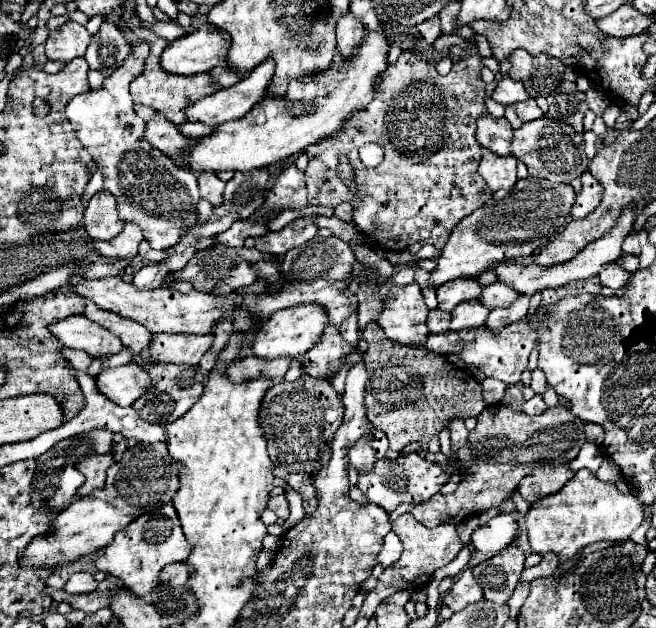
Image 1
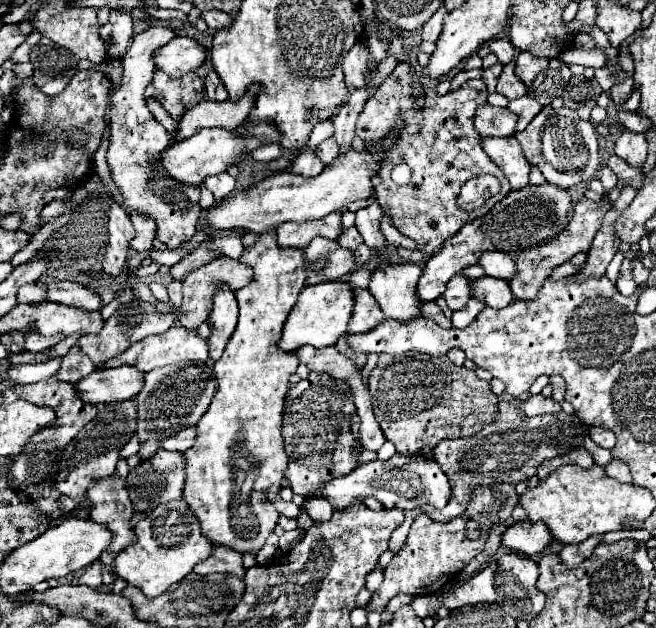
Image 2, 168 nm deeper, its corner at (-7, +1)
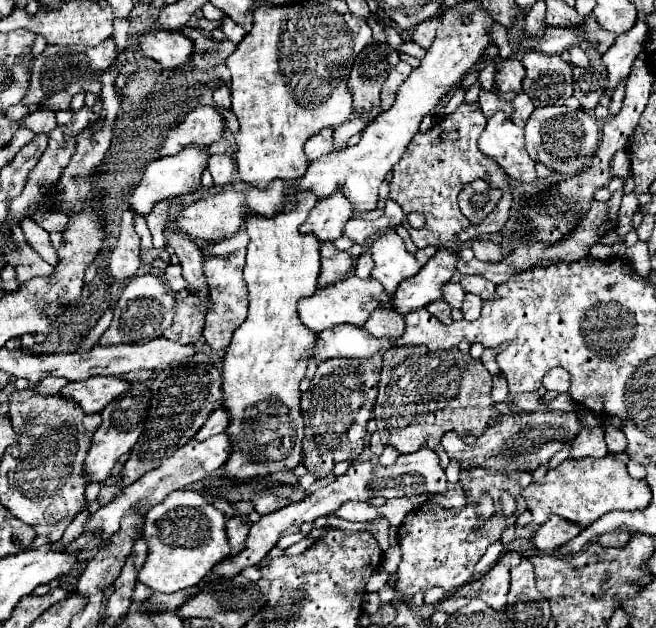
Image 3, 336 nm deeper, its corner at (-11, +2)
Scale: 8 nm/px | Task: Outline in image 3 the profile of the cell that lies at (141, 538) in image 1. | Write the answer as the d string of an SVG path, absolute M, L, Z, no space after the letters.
M188 489L170 493L160 505L148 511L144 539L148 543L148 559L138 579L152 591L162 593L196 585L216 563L230 555L224 513L206 503L200 493Z

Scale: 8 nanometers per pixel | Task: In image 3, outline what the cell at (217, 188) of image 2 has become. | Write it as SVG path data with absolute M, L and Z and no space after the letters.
M228 153L212 155L208 159L208 169L210 169L216 185L228 185L234 179L234 159Z

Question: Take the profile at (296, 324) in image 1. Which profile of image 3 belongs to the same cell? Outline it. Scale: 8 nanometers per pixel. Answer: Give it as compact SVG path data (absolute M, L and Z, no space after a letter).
M350 275L350 277L346 277L346 279L342 279L334 285L328 285L324 289L320 289L312 297L300 299L298 301L298 315L300 315L300 321L308 329L312 329L314 333L320 333L324 329L330 329L330 327L342 325L342 323L362 327L368 321L368 317L372 315L372 311L380 305L382 291L384 291L384 287L374 277L360 279L356 275Z

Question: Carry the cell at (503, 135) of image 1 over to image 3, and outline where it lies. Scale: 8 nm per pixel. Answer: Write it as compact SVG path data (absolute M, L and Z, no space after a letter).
M480 89L480 103L478 105L486 117L492 117L496 111L506 111L508 115L512 115L512 105L508 101L502 101L494 91Z

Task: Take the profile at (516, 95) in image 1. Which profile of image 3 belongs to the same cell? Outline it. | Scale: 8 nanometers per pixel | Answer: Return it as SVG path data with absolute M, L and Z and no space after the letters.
M506 59L506 61L502 61L500 69L496 69L494 83L502 93L508 93L508 91L520 93L524 75L526 75L526 69L520 59Z

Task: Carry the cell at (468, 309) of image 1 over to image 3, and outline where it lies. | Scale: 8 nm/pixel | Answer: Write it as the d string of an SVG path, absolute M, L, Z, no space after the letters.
M466 293L464 297L464 303L462 303L462 313L464 313L464 319L468 321L476 321L480 317L480 309L482 309L482 299L478 295L470 295Z

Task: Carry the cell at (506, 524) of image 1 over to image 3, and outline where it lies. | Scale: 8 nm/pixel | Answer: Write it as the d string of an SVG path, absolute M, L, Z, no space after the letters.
M552 515L552 517L534 533L532 541L534 541L534 545L536 545L536 549L538 549L540 553L550 555L550 553L556 551L556 547L560 547L562 543L570 541L572 537L576 537L576 535L582 533L582 531L584 531L584 529L582 529L580 525L570 523L570 521L566 521L564 517Z

